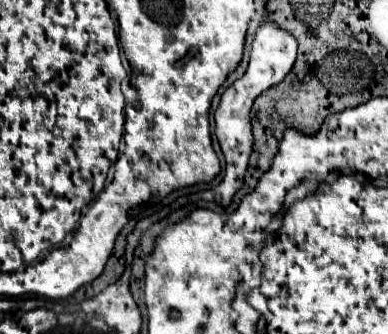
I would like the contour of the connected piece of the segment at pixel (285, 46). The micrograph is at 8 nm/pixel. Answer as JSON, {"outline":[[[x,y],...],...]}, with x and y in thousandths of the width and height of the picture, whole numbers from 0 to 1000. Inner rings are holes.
{"outline":[[[698,63],[673,69],[673,81],[657,99],[657,123],[647,135],[647,165],[642,165],[642,195],[637,213],[621,237],[611,237],[575,284],[564,326],[554,332],[554,404],[564,416],[570,452],[580,464],[580,530],[559,560],[575,560],[575,620],[585,620],[606,584],[606,572],[626,554],[626,524],[642,488],[647,440],[652,440],[652,404],[647,404],[647,374],[642,374],[642,332],[657,302],[683,266],[724,249],[735,225],[750,213],[765,177],[765,117],[724,87],[719,75],[704,75]]]}

